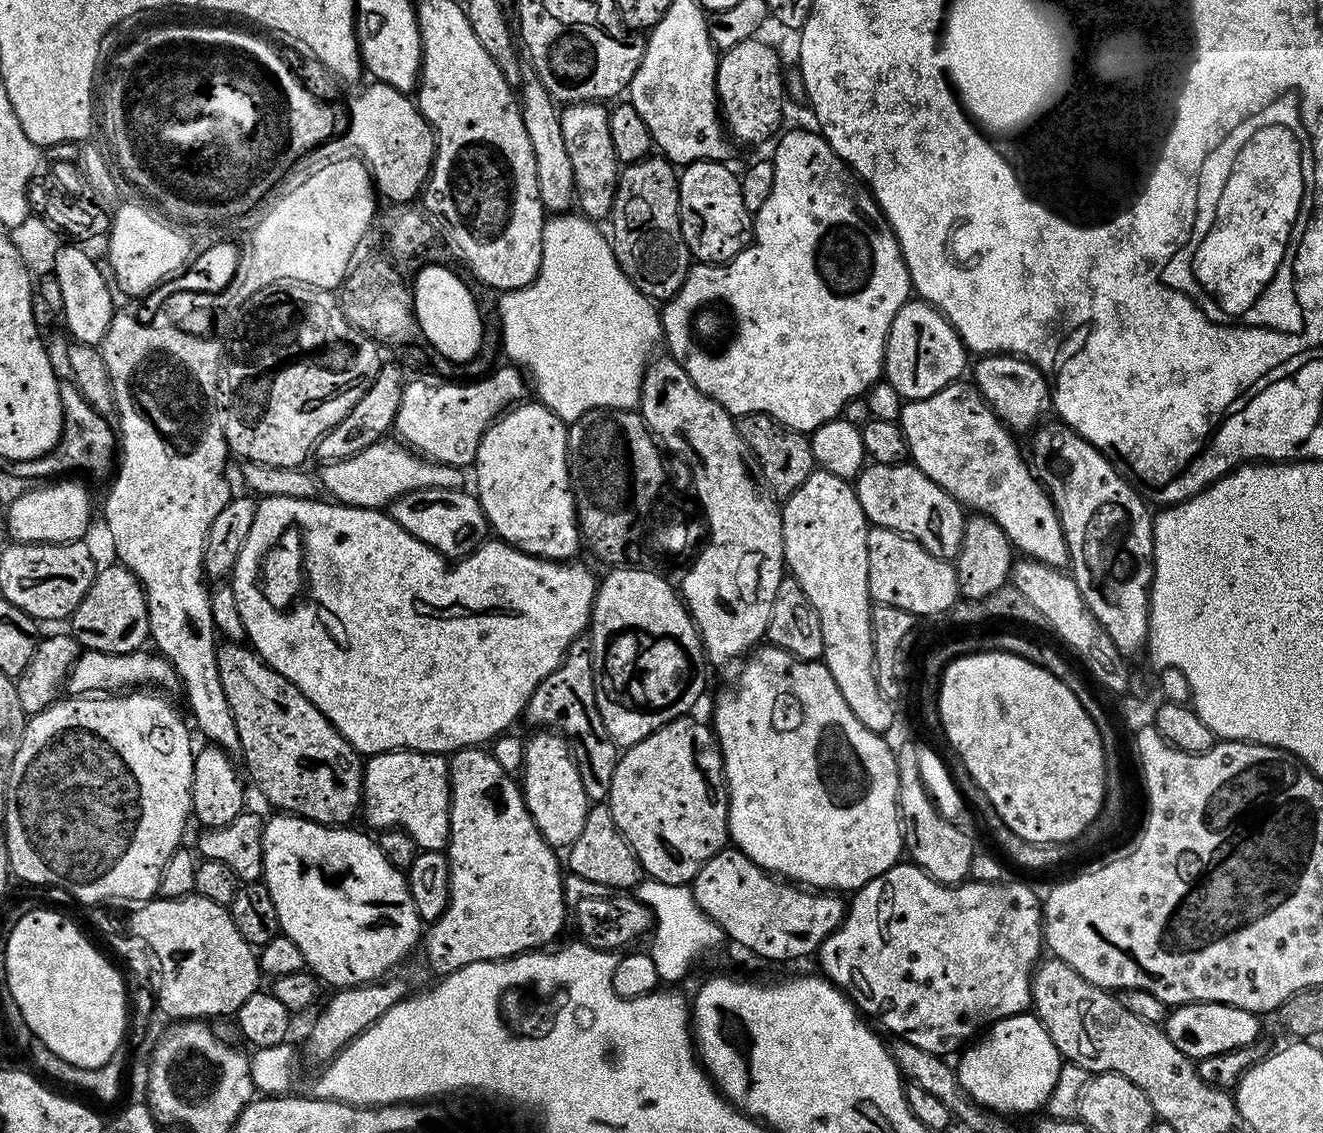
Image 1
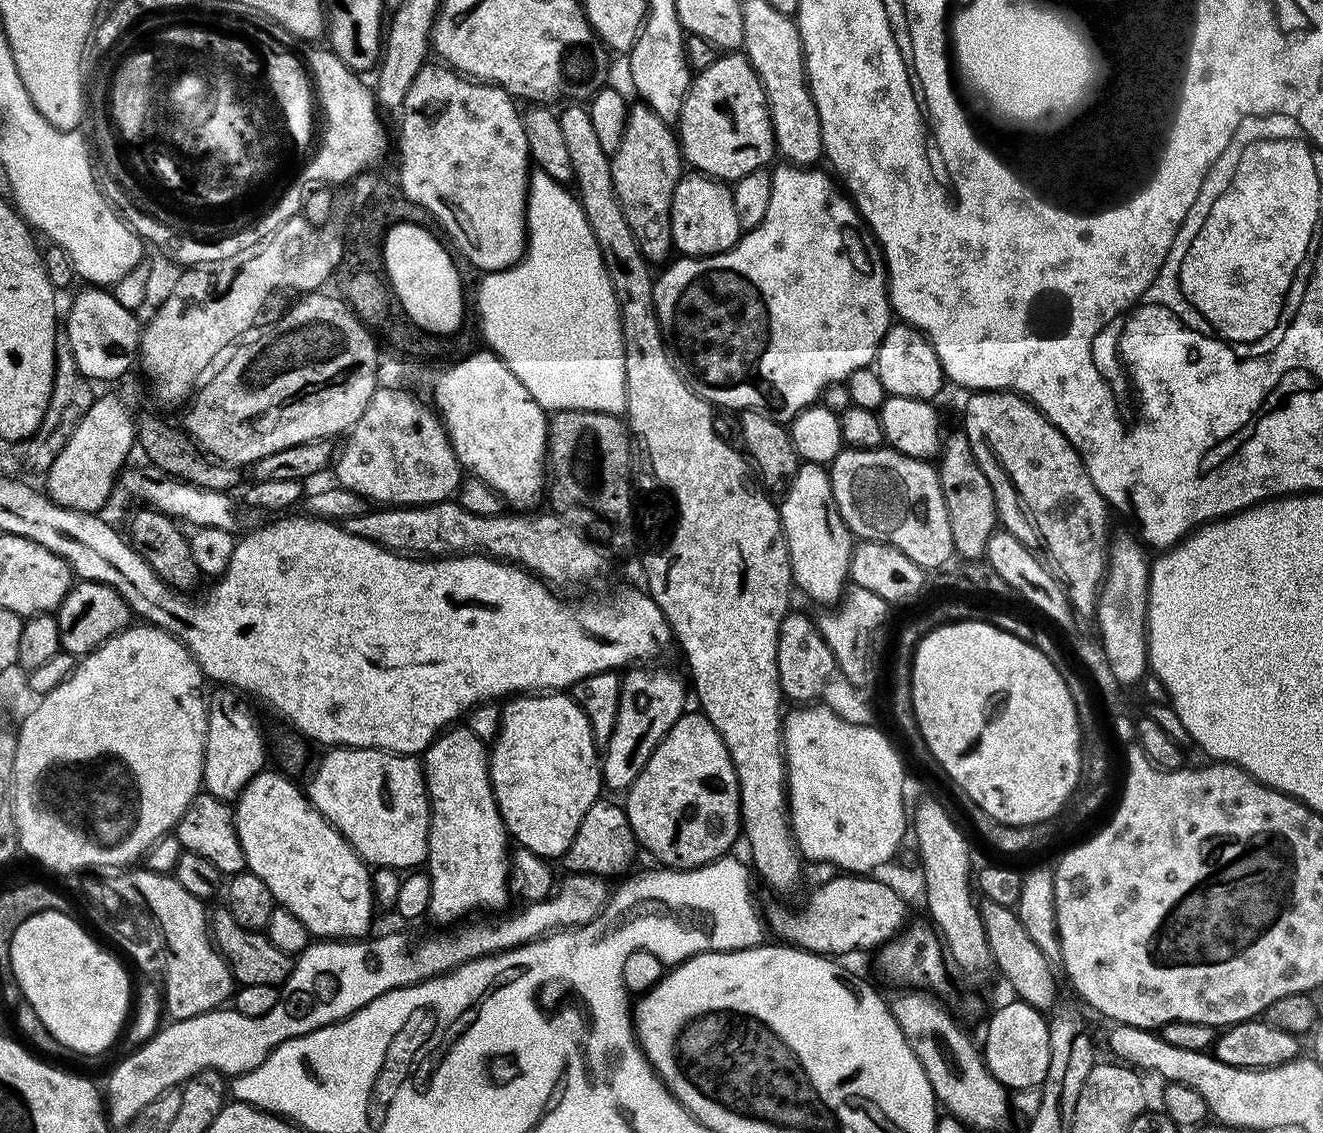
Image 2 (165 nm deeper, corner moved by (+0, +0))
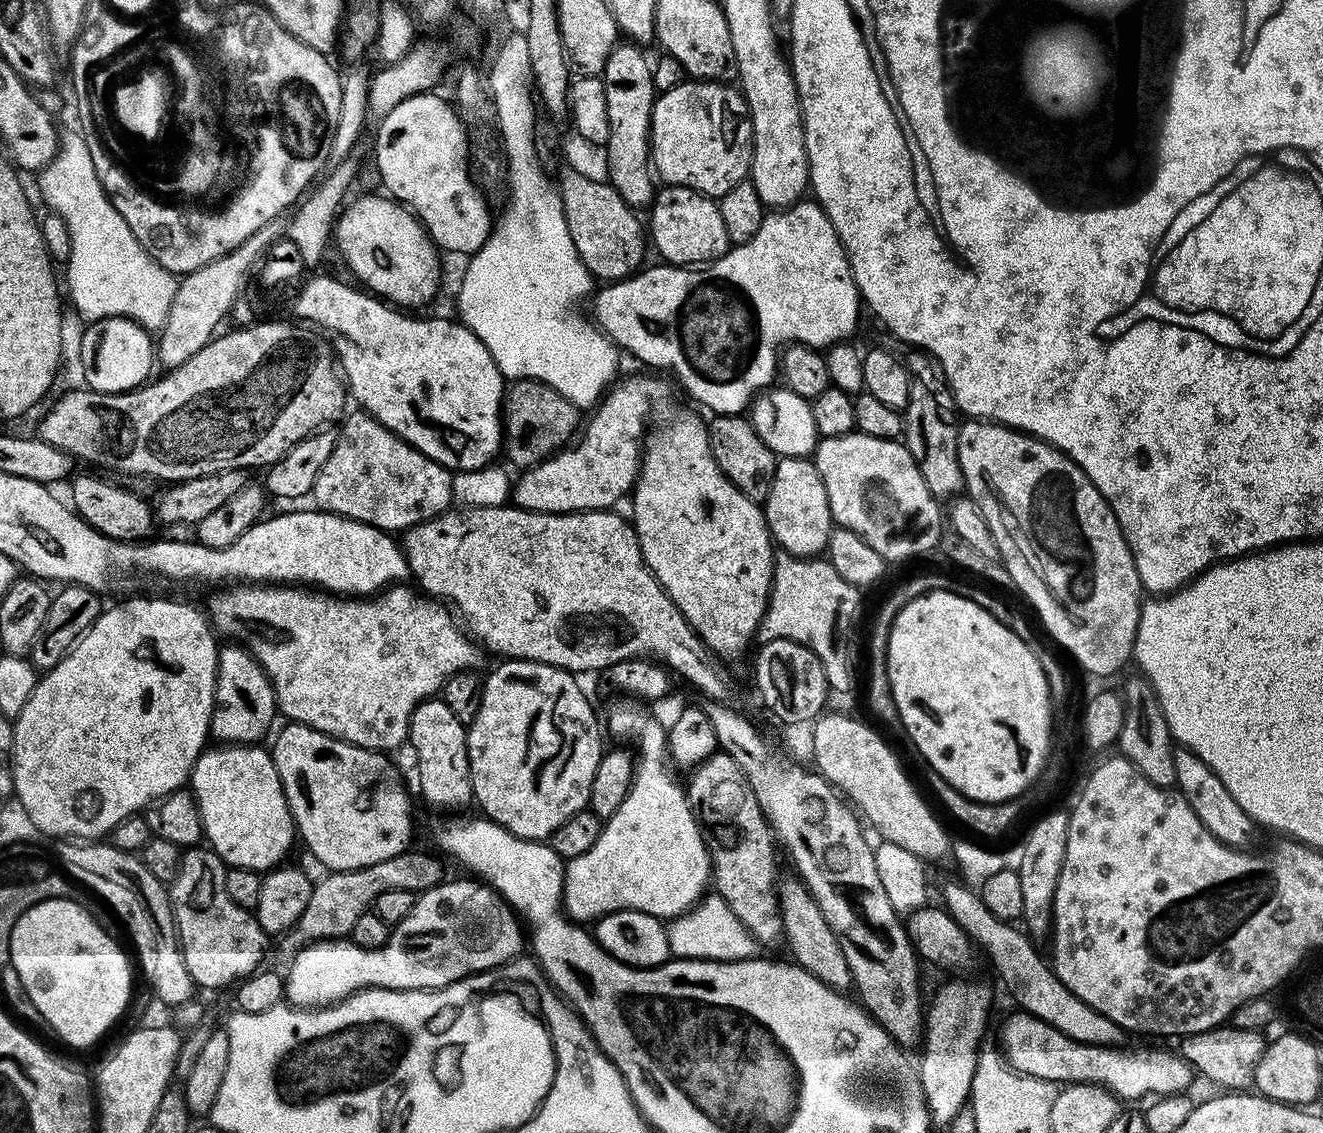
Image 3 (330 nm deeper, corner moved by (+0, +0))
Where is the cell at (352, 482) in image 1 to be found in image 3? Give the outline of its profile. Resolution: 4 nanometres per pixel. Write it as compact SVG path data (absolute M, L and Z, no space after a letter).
M632 376L629 380L622 380L609 387L603 399L595 405L596 413L589 420L587 417L579 437L580 444L573 443L561 448L556 455L549 456L535 468L521 471L517 480L515 477L514 487L510 492L515 507L525 508L527 512L599 512L615 509L616 503L631 493L640 474L642 441L649 427L648 415L652 412L652 400L663 398L664 384L660 380L651 380L648 376Z

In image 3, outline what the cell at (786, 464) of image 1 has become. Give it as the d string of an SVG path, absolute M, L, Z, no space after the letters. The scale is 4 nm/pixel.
M716 414L711 419L707 421L708 441L722 474L726 474L733 486L746 494L746 498L750 498L755 504L763 505L776 477L776 453L770 450L770 446L766 446L766 442L762 442L762 438L758 438L758 430L754 430L747 415Z

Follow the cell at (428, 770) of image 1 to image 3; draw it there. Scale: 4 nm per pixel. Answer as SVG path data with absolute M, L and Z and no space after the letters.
M288 722L283 726L285 728L280 733L275 733L276 741L270 744L272 761L278 770L299 839L302 844L304 840L318 863L325 864L325 869L333 872L352 871L385 862L409 850L412 844L412 800L399 770L388 761L385 753L335 740L305 724Z

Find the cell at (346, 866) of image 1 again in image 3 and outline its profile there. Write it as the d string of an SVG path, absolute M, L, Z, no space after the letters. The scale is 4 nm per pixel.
M264 746L212 747L201 752L190 777L190 791L198 802L204 840L225 865L234 868L249 868L263 874L283 865L292 843L297 843L298 833L271 751Z

